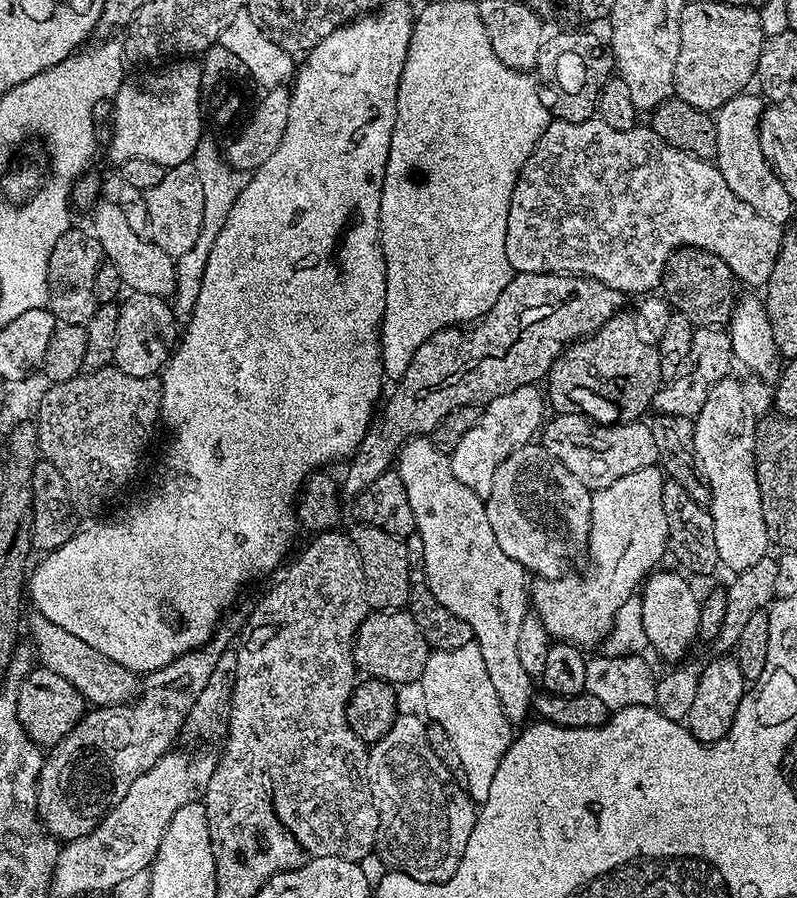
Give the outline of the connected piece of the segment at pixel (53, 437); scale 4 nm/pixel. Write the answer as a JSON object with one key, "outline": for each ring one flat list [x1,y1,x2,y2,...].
{"outline":[[109,366,97,372,84,372,61,384,53,384,37,409,34,425,39,455,54,465,66,482,68,502,77,513,95,517,107,500,112,500,132,480,140,468,140,459,161,423,160,407,164,385,159,375,134,378,121,368]]}

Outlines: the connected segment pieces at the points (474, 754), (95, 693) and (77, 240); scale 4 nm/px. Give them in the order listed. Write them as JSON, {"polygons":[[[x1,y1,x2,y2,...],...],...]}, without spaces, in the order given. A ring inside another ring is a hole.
{"polygons":[[[473,642,458,646,458,650,429,651,424,672,418,681,419,688,424,695,427,719,442,726,454,742,461,763,459,771,464,774,463,787,477,805,484,804,486,798,490,798,490,785,494,782,498,764,512,745,514,726,506,718,502,702,498,702,482,650]],[[39,614,33,617,31,643,39,663,54,670,54,674,66,678,66,682,70,682,70,686,74,686,74,690,78,690,78,694,82,694,89,705,100,708,127,704,137,695,137,673,130,671,126,666,118,666,114,658,106,658,106,654,82,642,82,638,74,638,70,630,54,626,54,622,50,622,46,617]],[[79,226,69,228,58,242,54,242,54,250,50,250,48,263,48,311,61,324,87,325,89,318,98,307,94,282,101,264,105,263,104,251,91,231,84,232]]]}

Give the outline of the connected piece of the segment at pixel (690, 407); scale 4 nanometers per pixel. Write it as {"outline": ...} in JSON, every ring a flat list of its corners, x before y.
{"outline":[[700,326,692,333,690,354,682,362,679,372,676,373,672,384,657,395,654,408,662,416,686,416,695,418,702,410,702,402,706,402,708,391,720,380,729,375,728,367,733,367,732,339,727,331,720,326]]}

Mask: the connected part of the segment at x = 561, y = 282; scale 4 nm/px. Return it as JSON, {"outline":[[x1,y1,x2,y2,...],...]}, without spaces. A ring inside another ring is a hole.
{"outline":[[517,272,513,275,512,281,506,286,506,290,502,290,502,294,498,294,498,302,494,302,494,306,490,306,490,310,479,320,475,321,471,326,453,326,438,330,430,338,426,338,426,342,422,342,422,346,418,346,418,350,414,350,414,358,410,358,410,366,406,366,406,374,402,379,395,381,392,393,383,401,384,413,379,413,378,419,373,427,368,429,368,433,364,435,364,441,356,447,356,455,351,457,356,461,356,468,352,472,360,472,360,488,366,490,366,486,370,486,370,482,374,482,374,478,378,478,383,472,389,471,395,465,396,457,400,454,400,448,407,440,427,437,436,427,438,422,442,422,442,418,446,418,446,414,450,414,455,408,462,406,470,406,471,404,483,406,489,404,494,398,498,398,502,394,510,394,510,390,518,390,518,386,526,386,527,384,536,384,543,381,548,375,548,371,552,368,552,363,563,354,565,348,570,344,583,340,584,337,592,335,596,332,611,316,617,315,621,311,620,308,626,300,625,293,614,290,610,286,606,286,602,282,598,282,594,278,586,278,585,276,565,276,559,272]]}

